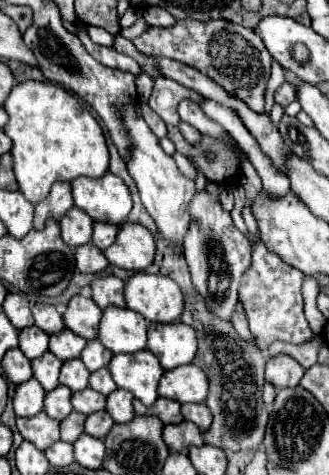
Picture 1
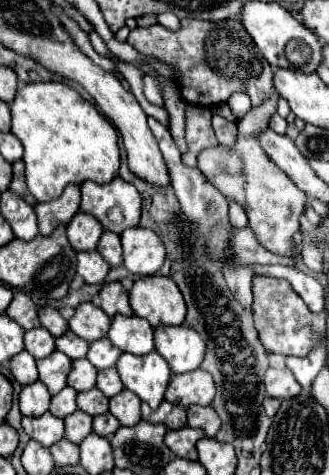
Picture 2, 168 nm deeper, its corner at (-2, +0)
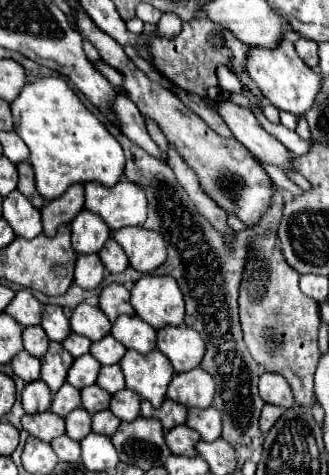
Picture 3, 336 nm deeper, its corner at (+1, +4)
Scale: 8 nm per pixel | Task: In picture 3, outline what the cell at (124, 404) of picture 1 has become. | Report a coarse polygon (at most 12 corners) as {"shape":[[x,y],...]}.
{"shape":[[123,388],[111,396],[109,410],[123,422],[139,416],[141,398]]}

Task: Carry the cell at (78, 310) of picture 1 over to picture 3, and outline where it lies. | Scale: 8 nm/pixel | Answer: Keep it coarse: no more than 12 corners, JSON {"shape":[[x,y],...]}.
{"shape":[[81,302],[71,314],[73,332],[101,340],[111,332],[99,306]]}

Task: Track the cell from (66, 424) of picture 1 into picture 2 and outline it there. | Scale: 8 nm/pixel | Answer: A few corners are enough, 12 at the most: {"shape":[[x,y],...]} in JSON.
{"shape":[[82,410],[64,418],[66,438],[80,444],[92,432],[92,416]]}

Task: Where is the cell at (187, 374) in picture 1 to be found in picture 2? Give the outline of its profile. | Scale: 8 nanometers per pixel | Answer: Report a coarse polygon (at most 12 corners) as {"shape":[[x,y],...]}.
{"shape":[[202,368],[174,374],[166,400],[210,406],[214,380]]}

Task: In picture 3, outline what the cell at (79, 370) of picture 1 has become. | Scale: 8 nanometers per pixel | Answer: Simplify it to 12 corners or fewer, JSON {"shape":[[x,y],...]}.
{"shape":[[91,354],[79,356],[67,372],[71,386],[95,384],[99,364]]}

